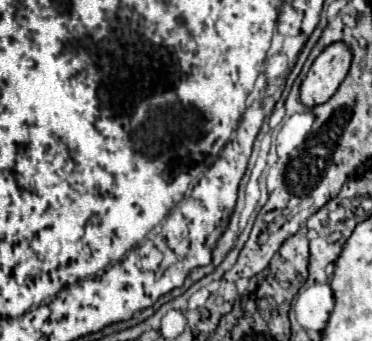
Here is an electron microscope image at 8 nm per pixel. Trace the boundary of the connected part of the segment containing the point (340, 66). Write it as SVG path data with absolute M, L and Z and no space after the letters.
M344 44L328 46L312 64L300 84L300 102L308 108L324 104L348 74L352 54Z

